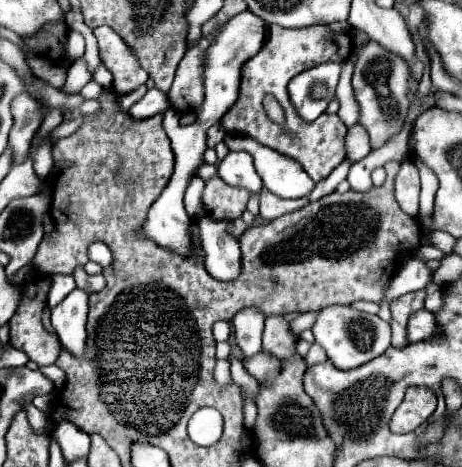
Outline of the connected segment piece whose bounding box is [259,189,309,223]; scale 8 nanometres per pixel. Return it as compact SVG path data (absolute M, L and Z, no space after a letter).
M261 189L259 193L259 207L261 207L261 219L265 223L285 215L285 213L293 213L295 209L301 209L309 203L307 197L301 197L301 199L281 199L277 195L273 195L271 191L267 189Z

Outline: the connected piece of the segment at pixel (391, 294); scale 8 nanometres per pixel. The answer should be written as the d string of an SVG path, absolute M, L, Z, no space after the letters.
M409 259L407 263L403 263L401 267L395 269L395 275L391 277L391 283L387 287L387 297L379 303L379 317L385 321L391 321L391 311L389 305L391 301L395 301L397 297L401 297L405 291L417 291L417 289L425 289L425 285L431 281L431 269L425 265L425 261L421 259Z

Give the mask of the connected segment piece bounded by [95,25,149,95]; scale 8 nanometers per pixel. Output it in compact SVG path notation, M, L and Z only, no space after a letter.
M107 25L95 29L103 65L113 73L113 91L127 95L148 80L147 72L140 66L135 53L127 43Z

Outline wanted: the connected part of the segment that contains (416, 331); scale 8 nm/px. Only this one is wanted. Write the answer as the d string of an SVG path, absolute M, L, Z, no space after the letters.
M419 309L411 313L409 323L407 323L407 341L415 343L415 341L431 339L433 335L437 335L437 323L433 315L427 309Z

